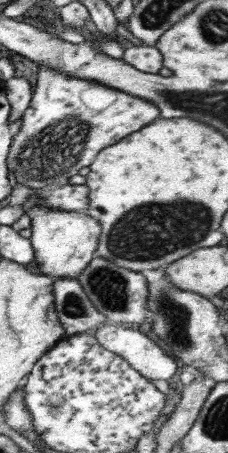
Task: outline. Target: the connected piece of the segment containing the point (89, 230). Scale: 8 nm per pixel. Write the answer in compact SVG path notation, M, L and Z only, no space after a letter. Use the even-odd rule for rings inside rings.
M35 205L27 213L31 218L30 241L35 249L33 261L37 261L37 267L31 269L55 279L76 279L96 254L102 231L101 223L82 211L55 210L45 205Z

